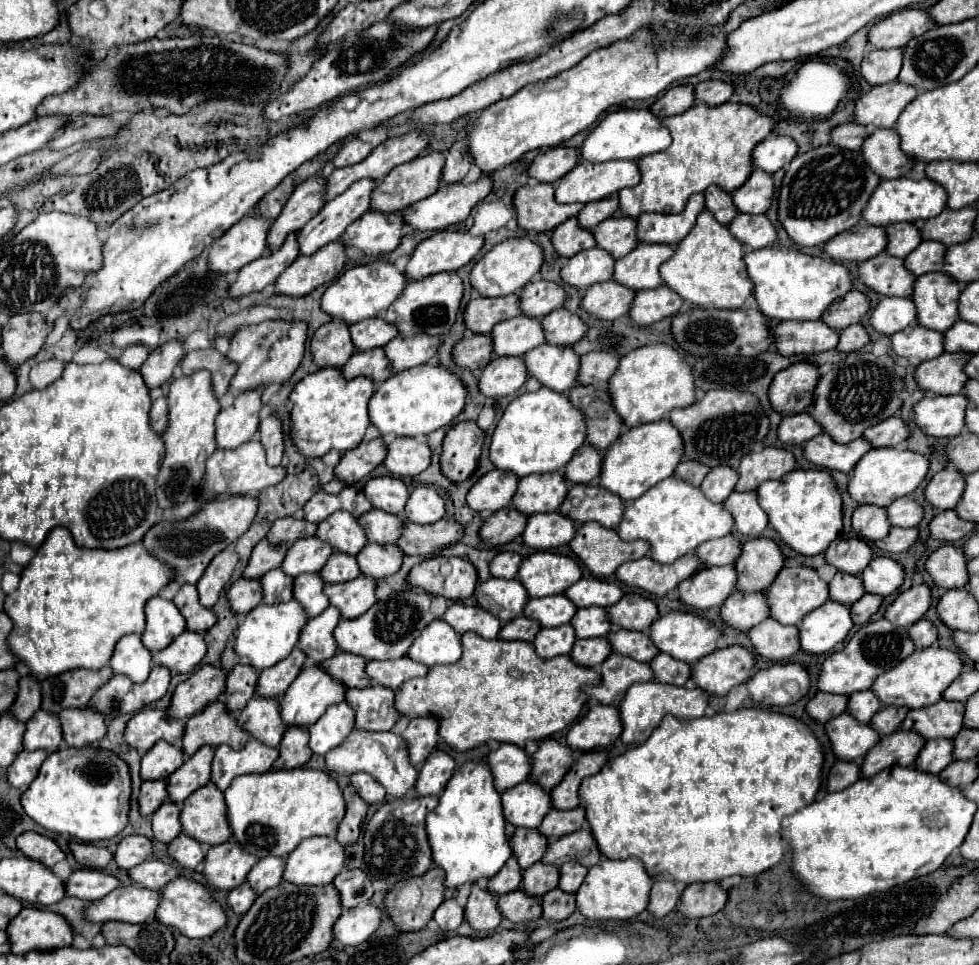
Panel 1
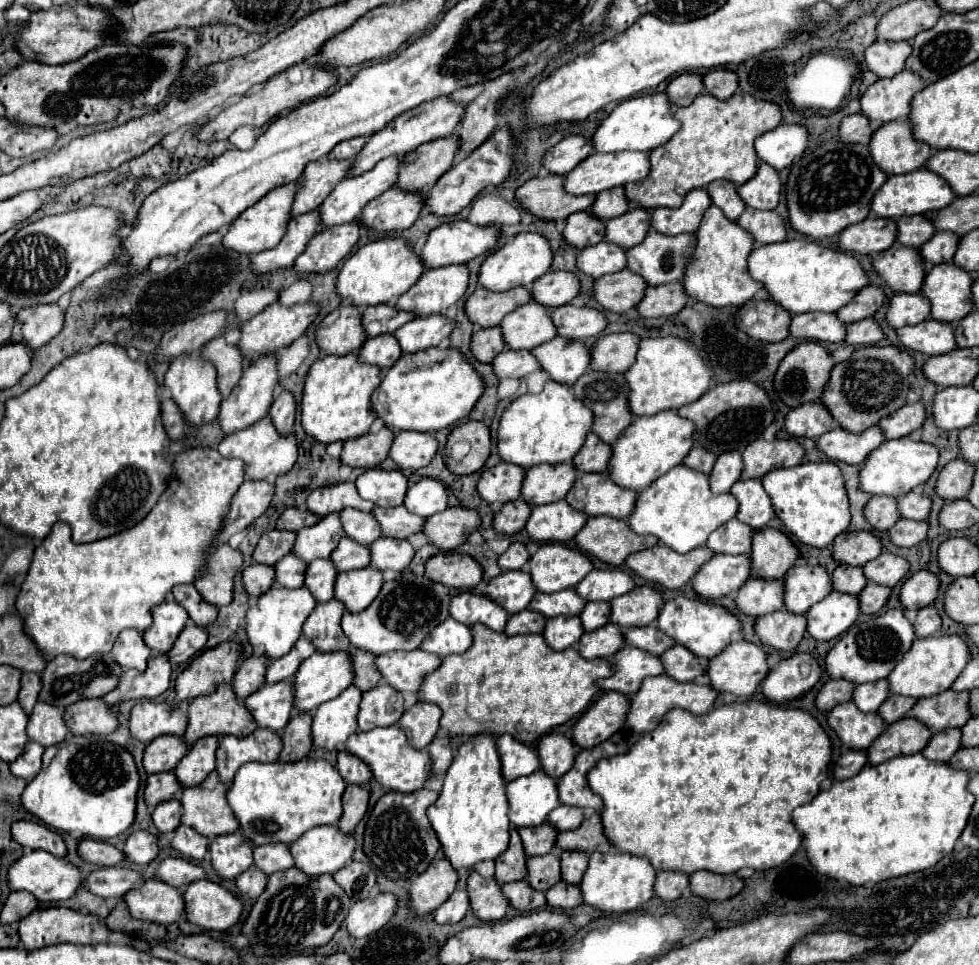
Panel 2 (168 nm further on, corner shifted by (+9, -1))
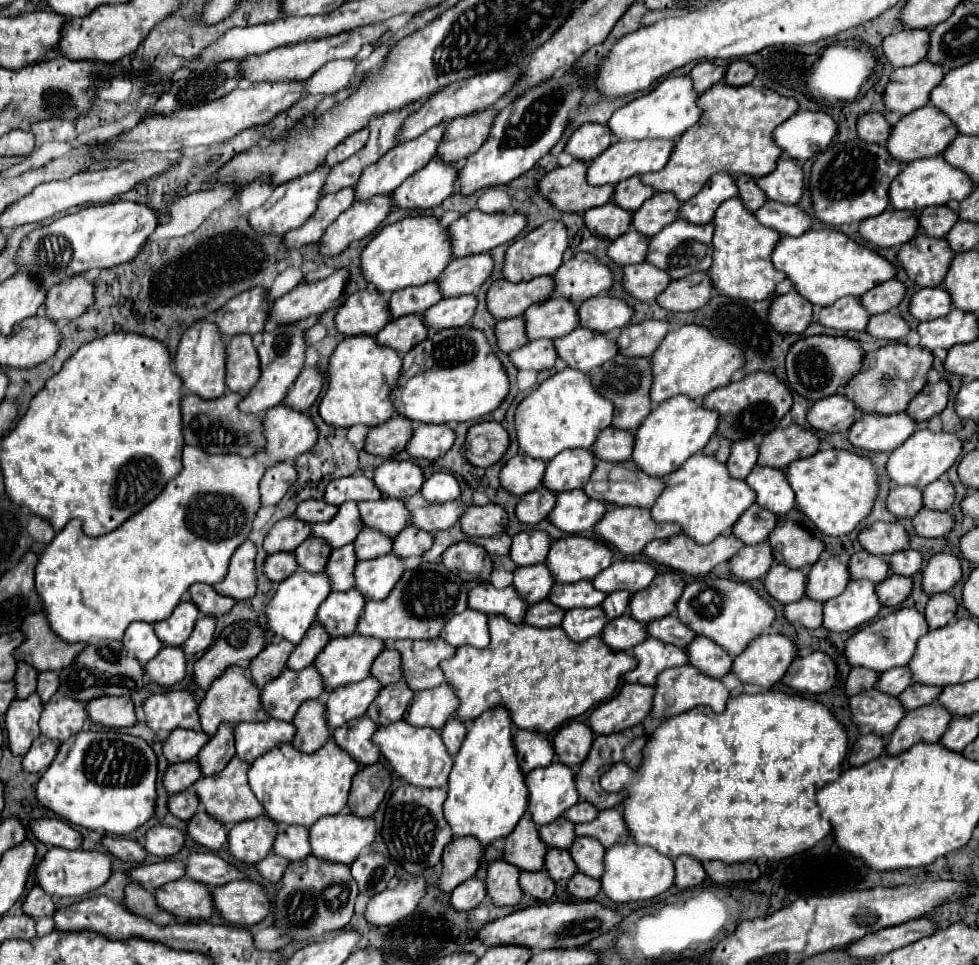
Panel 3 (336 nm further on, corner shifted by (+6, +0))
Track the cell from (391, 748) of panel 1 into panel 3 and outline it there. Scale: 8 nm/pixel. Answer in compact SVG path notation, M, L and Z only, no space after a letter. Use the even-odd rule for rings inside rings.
M396 721L386 727L378 727L372 741L380 747L380 755L392 767L392 771L414 787L446 787L452 759L440 739L440 733L430 727L414 727L406 721Z

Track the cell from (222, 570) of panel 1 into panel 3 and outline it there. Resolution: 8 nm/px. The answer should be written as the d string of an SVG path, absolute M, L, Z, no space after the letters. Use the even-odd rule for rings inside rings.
M244 541L232 555L230 567L226 577L220 583L214 583L214 591L220 595L228 595L234 601L248 599L256 593L256 579L254 579L254 557L256 547L250 541Z

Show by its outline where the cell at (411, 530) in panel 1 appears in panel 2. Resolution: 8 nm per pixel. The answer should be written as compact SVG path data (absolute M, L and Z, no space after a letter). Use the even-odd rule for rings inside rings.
M455 506L447 508L439 514L433 514L425 520L425 534L429 536L429 542L439 546L441 550L453 550L467 542L469 534L479 530L481 516L473 508Z

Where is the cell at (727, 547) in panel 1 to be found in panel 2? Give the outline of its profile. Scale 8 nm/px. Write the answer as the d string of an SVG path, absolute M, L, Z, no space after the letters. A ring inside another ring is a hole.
M733 518L709 536L707 546L719 554L747 554L751 548L751 540L753 528Z

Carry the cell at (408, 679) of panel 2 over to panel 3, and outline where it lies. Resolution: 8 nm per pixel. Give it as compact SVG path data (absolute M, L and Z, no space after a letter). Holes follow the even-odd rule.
M440 637L430 641L396 641L396 649L402 657L402 675L412 691L424 691L444 683L440 661L452 657L456 649L444 643Z

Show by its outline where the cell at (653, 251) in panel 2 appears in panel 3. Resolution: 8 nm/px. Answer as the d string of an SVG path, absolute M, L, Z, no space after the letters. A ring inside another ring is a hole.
M676 219L674 223L666 225L658 235L650 237L646 261L666 271L672 279L682 279L696 271L708 271L712 265L712 223L692 225Z

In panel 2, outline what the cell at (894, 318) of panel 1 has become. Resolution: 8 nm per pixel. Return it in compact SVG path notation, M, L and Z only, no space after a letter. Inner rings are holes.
M895 294L889 302L887 320L895 326L907 326L907 324L919 324L925 318L929 318L929 300L925 300L919 294Z

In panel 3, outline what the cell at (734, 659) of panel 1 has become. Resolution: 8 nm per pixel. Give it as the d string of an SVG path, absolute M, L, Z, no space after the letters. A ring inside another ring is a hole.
M760 635L750 641L750 645L734 657L730 673L742 683L760 685L770 689L794 659L796 647L784 635Z

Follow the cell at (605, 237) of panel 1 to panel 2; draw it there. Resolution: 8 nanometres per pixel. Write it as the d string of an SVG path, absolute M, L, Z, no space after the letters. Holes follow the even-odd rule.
M631 208L619 218L611 218L607 222L607 234L605 240L615 242L623 248L633 248L641 244L641 240L649 232L649 220L651 220L651 210L647 208Z

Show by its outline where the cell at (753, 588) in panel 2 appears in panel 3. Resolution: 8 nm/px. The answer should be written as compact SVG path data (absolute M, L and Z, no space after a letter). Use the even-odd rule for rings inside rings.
M774 563L764 577L764 591L778 603L786 605L800 601L800 597L804 597L804 583L804 571L780 567L778 563Z

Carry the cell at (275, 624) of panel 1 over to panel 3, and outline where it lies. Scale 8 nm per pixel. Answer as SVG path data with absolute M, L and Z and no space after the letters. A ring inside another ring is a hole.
M296 571L292 577L284 579L272 599L266 605L266 619L268 619L268 631L280 639L286 639L294 645L300 643L308 627L314 623L318 605L328 597L328 577L324 573L320 575L308 575L306 571Z

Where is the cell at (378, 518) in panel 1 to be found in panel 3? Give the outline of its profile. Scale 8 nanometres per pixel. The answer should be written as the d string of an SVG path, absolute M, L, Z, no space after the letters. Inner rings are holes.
M420 495L410 497L406 501L406 509L410 511L410 525L422 531L430 531L430 533L452 527L464 511L464 507L460 507L456 501L434 505L434 503L424 501Z

